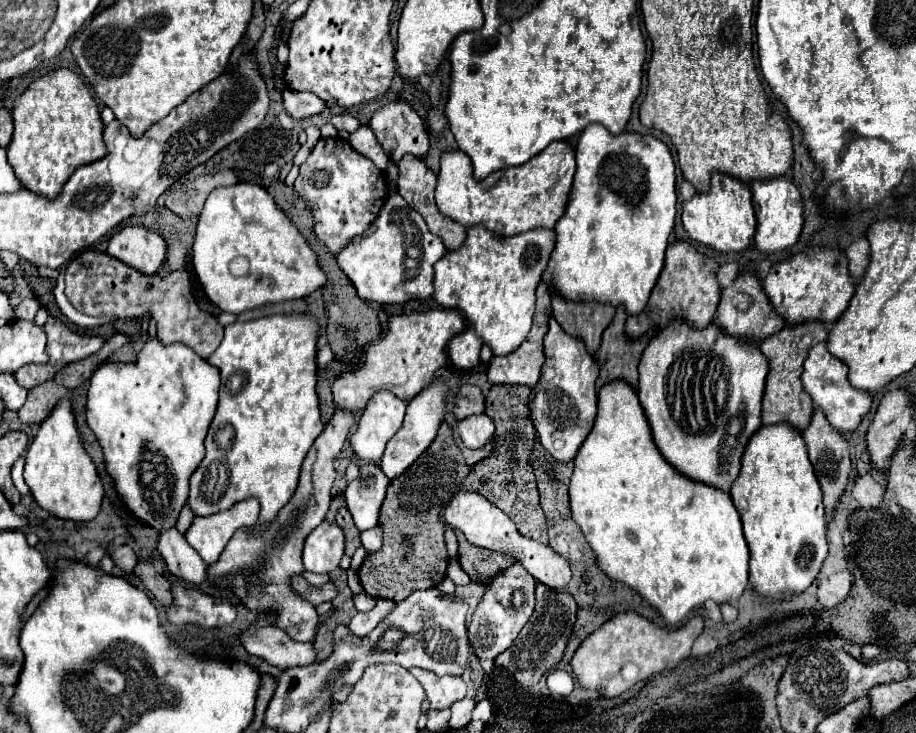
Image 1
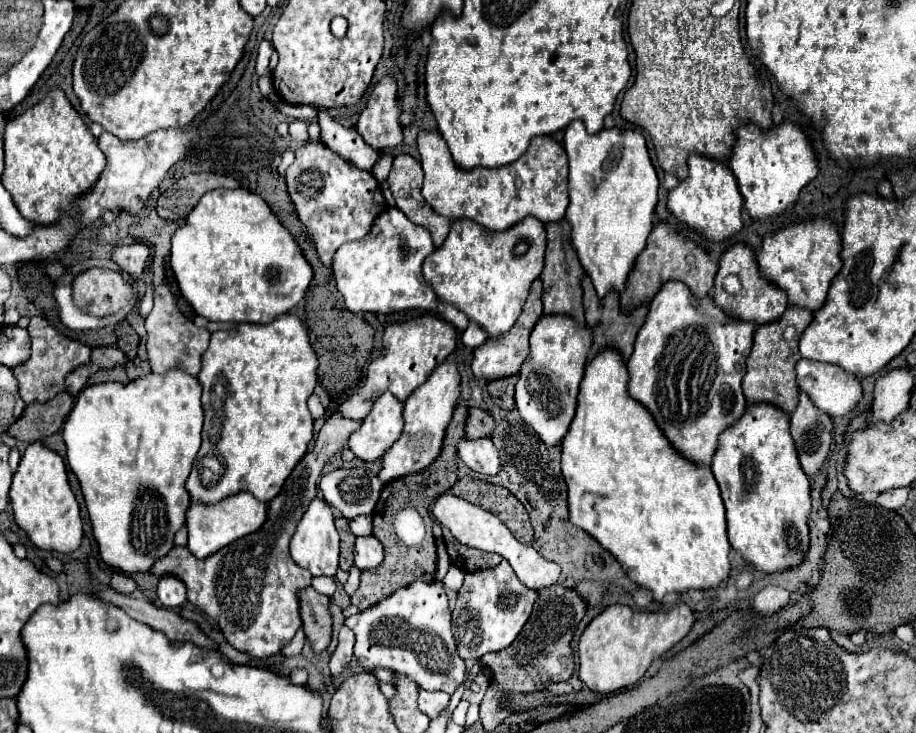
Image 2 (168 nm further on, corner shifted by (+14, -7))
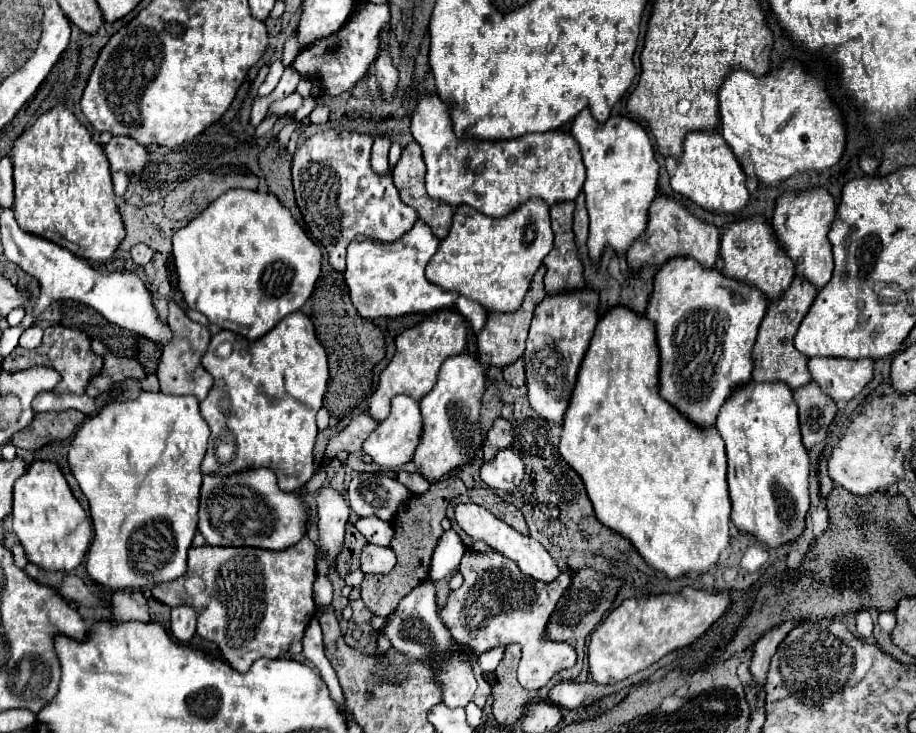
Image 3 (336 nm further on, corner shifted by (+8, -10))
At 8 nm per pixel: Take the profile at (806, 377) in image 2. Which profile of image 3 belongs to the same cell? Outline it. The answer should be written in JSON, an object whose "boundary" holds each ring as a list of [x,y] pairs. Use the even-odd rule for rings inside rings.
{"boundary":[[[816,356],[808,362],[814,382],[832,400],[852,400],[874,376],[874,362],[870,358],[846,360]]]}

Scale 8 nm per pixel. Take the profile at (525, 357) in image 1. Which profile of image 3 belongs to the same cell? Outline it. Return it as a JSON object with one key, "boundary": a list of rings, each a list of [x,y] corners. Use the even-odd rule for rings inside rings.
{"boundary":[[[540,266],[534,272],[532,282],[530,282],[530,290],[526,292],[524,302],[522,302],[522,306],[516,312],[506,312],[506,314],[488,312],[488,320],[486,320],[484,328],[480,330],[480,334],[478,334],[478,352],[480,352],[478,358],[480,358],[482,364],[496,366],[496,368],[504,368],[504,366],[516,362],[524,354],[524,340],[526,340],[526,334],[528,334],[528,328],[530,328],[530,320],[532,320],[534,306],[546,296],[544,282],[542,282],[544,274],[546,274],[546,268],[544,266]]]}

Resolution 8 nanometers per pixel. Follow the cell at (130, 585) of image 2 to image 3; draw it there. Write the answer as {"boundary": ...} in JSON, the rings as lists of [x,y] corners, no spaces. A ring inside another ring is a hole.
{"boundary":[[[124,590],[124,592],[114,592],[112,594],[112,622],[122,624],[122,622],[148,622],[148,604],[146,598],[140,590]]]}

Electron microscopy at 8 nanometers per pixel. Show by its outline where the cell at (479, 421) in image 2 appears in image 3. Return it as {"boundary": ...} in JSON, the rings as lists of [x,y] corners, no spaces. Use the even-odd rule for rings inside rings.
{"boundary":[[[498,418],[486,434],[486,442],[484,442],[484,448],[482,448],[484,450],[484,462],[492,462],[496,452],[512,446],[512,442],[514,442],[512,424],[504,418]]]}

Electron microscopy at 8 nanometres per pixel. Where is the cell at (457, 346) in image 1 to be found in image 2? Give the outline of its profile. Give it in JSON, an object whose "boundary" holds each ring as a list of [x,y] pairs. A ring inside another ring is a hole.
{"boundary":[[[396,207],[384,209],[376,217],[370,233],[364,239],[346,243],[334,255],[332,273],[336,287],[344,297],[346,309],[352,313],[394,313],[406,309],[432,309],[438,311],[458,331],[466,331],[468,317],[464,313],[458,313],[452,305],[438,303],[432,287],[428,287],[422,277],[422,263],[430,253],[434,253],[434,249],[436,247],[432,243],[432,237],[424,227],[416,227],[414,223],[410,223],[406,215]]]}

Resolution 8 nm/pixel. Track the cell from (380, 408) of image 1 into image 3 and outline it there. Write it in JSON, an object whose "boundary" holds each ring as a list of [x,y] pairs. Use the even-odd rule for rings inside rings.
{"boundary":[[[396,396],[392,400],[392,410],[386,420],[380,422],[380,426],[366,438],[364,442],[364,452],[372,456],[372,460],[378,466],[384,468],[396,468],[404,466],[412,460],[416,446],[420,444],[422,436],[422,414],[420,414],[420,404],[414,398],[408,396]]]}

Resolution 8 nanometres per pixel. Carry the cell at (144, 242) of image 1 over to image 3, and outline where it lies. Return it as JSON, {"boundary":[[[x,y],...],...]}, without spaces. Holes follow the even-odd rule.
{"boundary":[[[136,244],[132,250],[130,250],[130,258],[132,258],[132,262],[136,264],[136,266],[144,266],[144,264],[148,264],[150,262],[150,258],[152,258],[152,250],[150,250],[150,246],[146,246],[146,244]]]}

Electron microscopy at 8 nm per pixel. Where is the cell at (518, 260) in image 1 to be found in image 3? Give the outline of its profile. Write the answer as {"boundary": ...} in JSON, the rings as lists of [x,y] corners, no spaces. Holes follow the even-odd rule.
{"boundary":[[[530,198],[518,210],[512,210],[502,218],[490,218],[486,214],[476,212],[470,206],[458,206],[454,212],[450,234],[444,240],[440,240],[436,254],[426,266],[426,278],[444,290],[454,290],[482,304],[486,310],[514,312],[522,304],[534,270],[538,270],[544,256],[552,250],[552,240],[554,236],[550,228],[550,206],[542,198]]]}

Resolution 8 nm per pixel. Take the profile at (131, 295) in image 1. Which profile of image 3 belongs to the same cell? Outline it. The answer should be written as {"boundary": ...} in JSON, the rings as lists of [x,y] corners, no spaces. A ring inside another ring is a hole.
{"boundary":[[[170,302],[170,312],[168,312],[168,324],[174,330],[174,340],[170,346],[162,348],[162,362],[158,368],[158,380],[160,380],[160,390],[164,394],[178,394],[178,396],[196,396],[200,402],[208,396],[212,388],[212,376],[204,370],[200,358],[206,352],[206,346],[210,342],[210,332],[206,326],[192,322],[186,312],[176,304]]]}

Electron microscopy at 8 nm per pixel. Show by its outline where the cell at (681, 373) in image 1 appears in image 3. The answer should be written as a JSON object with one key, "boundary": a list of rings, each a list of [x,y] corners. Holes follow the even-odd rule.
{"boundary":[[[674,256],[666,260],[654,276],[654,288],[646,308],[646,316],[656,322],[656,338],[660,346],[660,396],[686,414],[694,424],[716,424],[718,410],[728,394],[752,378],[752,346],[766,306],[766,298],[756,288],[724,276],[724,272],[716,266],[702,266],[696,258],[688,256]]]}

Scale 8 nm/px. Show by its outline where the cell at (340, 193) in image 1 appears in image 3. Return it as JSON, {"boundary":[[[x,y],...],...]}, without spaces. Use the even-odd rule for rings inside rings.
{"boundary":[[[324,130],[310,136],[294,154],[292,182],[298,208],[310,234],[326,248],[330,264],[338,272],[344,272],[346,246],[356,234],[364,234],[380,242],[394,242],[418,220],[416,210],[400,200],[392,174],[376,174],[372,170],[372,142],[370,134]],[[334,182],[338,184],[338,190]]]}

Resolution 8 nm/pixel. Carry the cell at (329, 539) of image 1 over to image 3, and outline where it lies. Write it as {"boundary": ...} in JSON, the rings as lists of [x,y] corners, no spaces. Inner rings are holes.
{"boundary":[[[324,486],[318,492],[316,504],[318,504],[320,548],[324,548],[326,552],[326,558],[318,560],[318,574],[328,574],[328,568],[334,562],[336,552],[342,546],[346,522],[350,516],[350,506],[344,500],[344,496],[330,486]]]}

